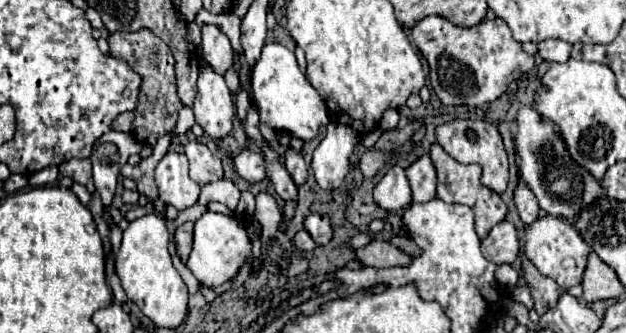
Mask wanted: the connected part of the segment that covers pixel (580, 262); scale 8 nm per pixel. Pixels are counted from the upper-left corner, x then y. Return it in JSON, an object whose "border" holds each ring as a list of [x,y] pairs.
{"border":[[[555,216],[537,218],[537,222],[525,230],[525,240],[525,254],[535,264],[539,274],[553,278],[563,290],[581,284],[583,270],[587,268],[587,254],[591,254],[591,246],[587,246],[587,242],[569,222]]]}

